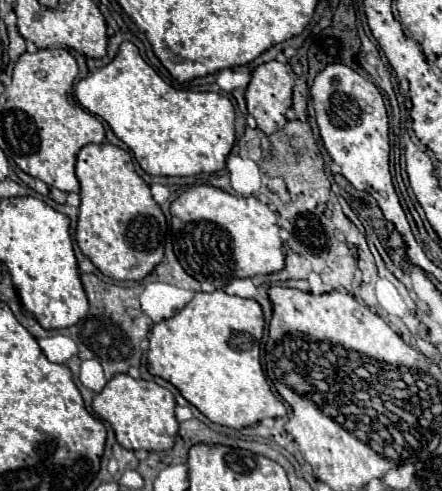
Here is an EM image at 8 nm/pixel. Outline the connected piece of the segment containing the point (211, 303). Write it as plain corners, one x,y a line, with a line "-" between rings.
216,289
214,293
198,291
194,299
180,309
174,317
164,319
152,327
148,349
148,371
170,381
186,401
190,401
212,423
242,429
266,417
284,417
284,403
274,397
260,363
260,341
264,333
264,313
258,301
242,299

